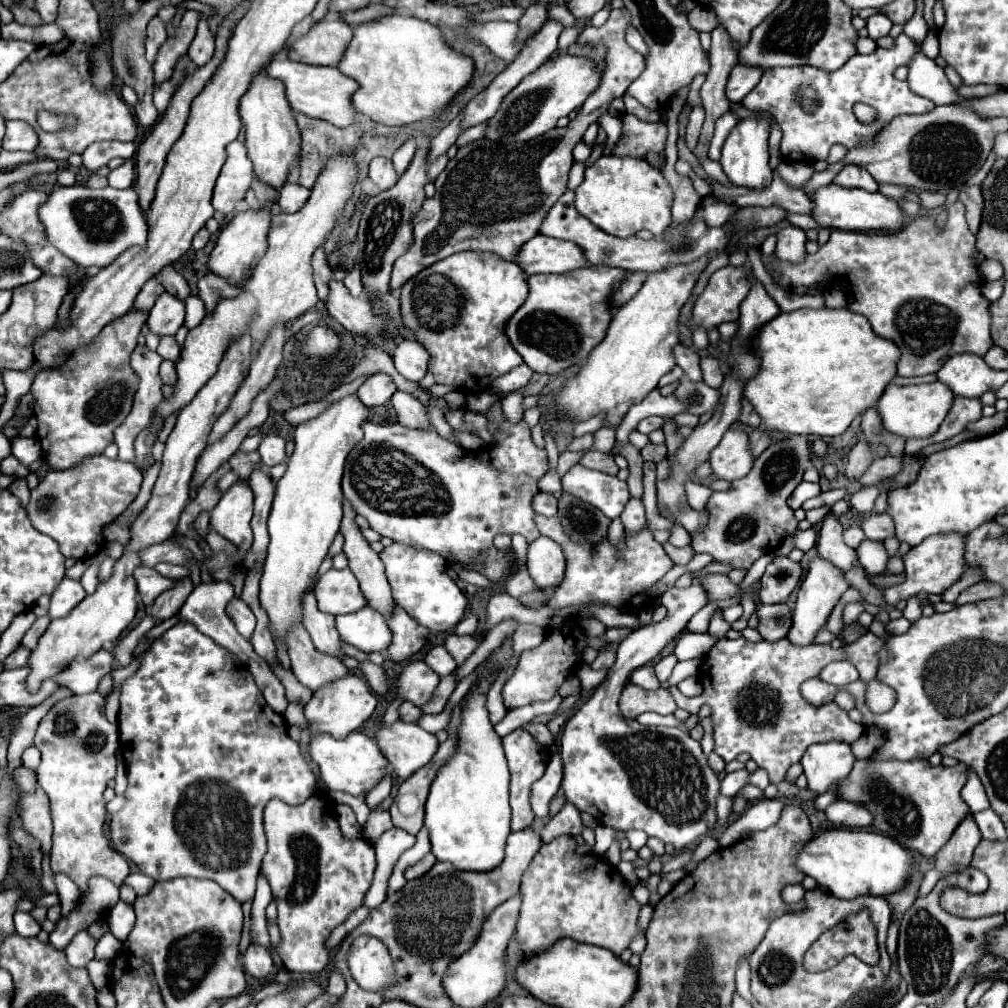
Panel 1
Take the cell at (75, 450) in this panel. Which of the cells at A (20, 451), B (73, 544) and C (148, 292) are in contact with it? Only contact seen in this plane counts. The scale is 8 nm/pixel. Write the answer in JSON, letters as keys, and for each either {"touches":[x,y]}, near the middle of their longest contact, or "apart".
{"A":{"touches":[40,445]},"B":{"touches":[74,465]},"C":{"touches":[139,310]}}

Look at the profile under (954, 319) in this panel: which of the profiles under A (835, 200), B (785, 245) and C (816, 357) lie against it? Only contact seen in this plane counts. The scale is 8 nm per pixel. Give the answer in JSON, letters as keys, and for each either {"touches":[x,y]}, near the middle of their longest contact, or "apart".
{"A":{"touches":[871,230]},"B":{"touches":[789,260]},"C":{"touches":[878,335]}}

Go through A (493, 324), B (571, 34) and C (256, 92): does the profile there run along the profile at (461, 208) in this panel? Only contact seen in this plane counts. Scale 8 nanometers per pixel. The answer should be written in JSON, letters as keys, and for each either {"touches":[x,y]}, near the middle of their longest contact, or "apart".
{"A":{"touches":[456,253]},"B":{"touches":[579,32]},"C":"apart"}

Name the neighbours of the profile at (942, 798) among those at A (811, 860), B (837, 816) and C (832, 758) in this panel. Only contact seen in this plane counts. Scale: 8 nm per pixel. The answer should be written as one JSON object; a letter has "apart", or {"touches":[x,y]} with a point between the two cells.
{"A":{"touches":[893,839]},"B":{"touches":[860,804]},"C":{"touches":[846,777]}}

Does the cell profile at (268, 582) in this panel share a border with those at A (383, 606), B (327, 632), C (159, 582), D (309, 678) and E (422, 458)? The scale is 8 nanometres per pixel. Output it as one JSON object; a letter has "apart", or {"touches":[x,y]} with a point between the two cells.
{"A":{"touches":[342,515]},"B":{"touches":[301,606]},"C":"apart","D":{"touches":[288,630]},"E":{"touches":[349,454]}}

